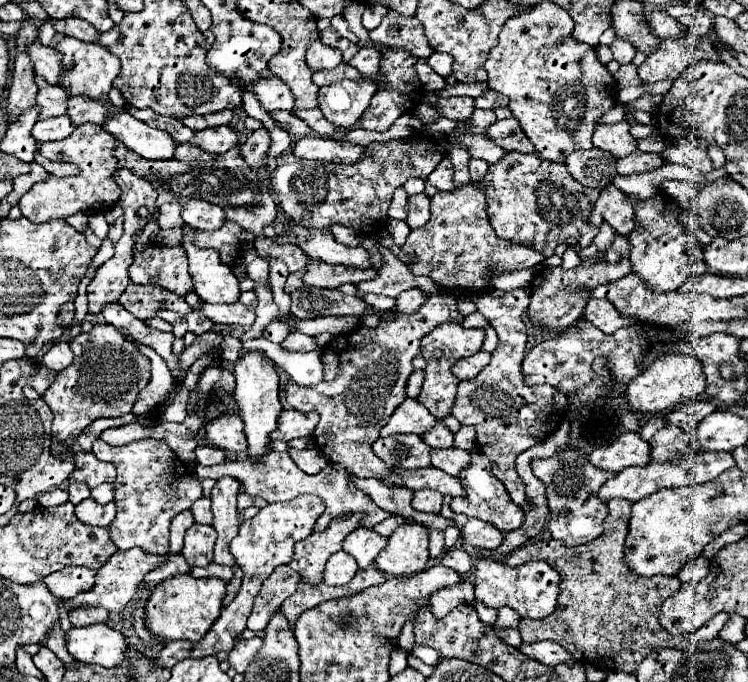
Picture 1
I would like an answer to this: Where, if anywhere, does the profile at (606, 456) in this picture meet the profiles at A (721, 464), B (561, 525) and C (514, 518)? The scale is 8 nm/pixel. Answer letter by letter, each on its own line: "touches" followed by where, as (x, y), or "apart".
A: touches (632, 466)
B: touches (598, 466)
C: apart

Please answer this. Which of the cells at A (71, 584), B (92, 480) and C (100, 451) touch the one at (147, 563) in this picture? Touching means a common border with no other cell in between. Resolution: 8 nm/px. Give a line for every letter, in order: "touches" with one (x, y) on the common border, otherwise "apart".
A: touches (84, 591)
B: apart
C: touches (143, 550)

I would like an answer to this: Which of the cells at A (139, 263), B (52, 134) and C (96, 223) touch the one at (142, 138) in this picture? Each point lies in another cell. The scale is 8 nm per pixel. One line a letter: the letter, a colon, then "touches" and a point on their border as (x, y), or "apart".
A: apart
B: apart
C: apart

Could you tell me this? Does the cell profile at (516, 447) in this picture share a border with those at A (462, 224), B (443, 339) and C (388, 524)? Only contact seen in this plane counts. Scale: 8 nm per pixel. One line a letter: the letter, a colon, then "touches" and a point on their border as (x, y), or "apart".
A: touches (481, 294)
B: touches (455, 397)
C: apart

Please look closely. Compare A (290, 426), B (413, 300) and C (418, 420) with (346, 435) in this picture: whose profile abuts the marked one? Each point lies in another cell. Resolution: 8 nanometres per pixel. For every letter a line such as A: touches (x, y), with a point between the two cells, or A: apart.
A: touches (309, 411)
B: touches (411, 313)
C: touches (390, 416)

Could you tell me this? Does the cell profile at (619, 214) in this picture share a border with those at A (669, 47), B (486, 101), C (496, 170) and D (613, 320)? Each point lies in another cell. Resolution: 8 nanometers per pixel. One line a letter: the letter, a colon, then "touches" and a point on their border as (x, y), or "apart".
A: apart
B: apart
C: touches (589, 223)
D: apart

